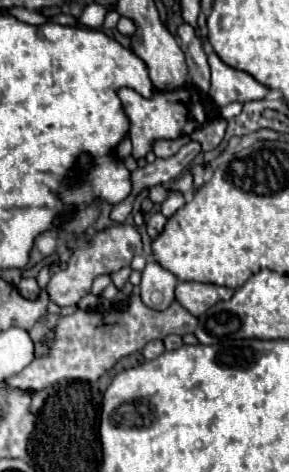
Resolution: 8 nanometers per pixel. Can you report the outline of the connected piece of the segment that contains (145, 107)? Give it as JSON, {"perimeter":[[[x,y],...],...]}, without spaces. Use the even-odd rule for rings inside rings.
{"perimeter":[[[193,86],[179,88],[173,92],[155,90],[153,98],[143,98],[135,90],[123,88],[123,90],[119,90],[119,98],[121,98],[125,114],[129,116],[129,122],[131,122],[131,142],[133,142],[133,158],[135,160],[145,158],[145,154],[153,150],[153,144],[157,140],[187,136],[195,128],[199,128],[203,122],[209,120],[209,112],[205,110],[205,106],[201,102],[201,94]]]}

